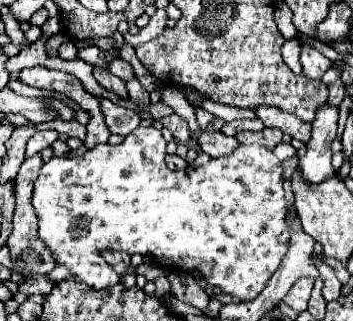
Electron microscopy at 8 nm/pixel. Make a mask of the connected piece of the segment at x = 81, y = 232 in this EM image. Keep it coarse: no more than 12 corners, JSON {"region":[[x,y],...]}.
{"region":[[140,126],[42,166],[58,266],[102,250],[254,300],[288,252],[282,162],[240,144],[190,172]]}

